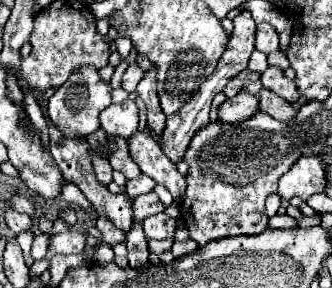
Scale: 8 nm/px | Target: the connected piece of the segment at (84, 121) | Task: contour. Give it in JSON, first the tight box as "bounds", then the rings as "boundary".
{"bounds":[49,68,111,138],"boundary":[[[81,68],[49,98],[49,120],[67,138],[87,138],[99,130],[99,114],[111,104],[111,86],[103,82],[95,68]]]}

